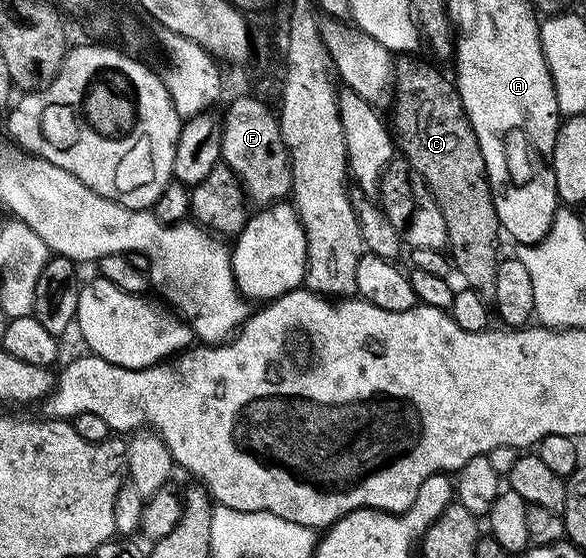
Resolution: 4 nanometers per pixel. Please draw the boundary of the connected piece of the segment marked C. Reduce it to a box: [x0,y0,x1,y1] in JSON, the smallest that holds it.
[393,55,501,299]

